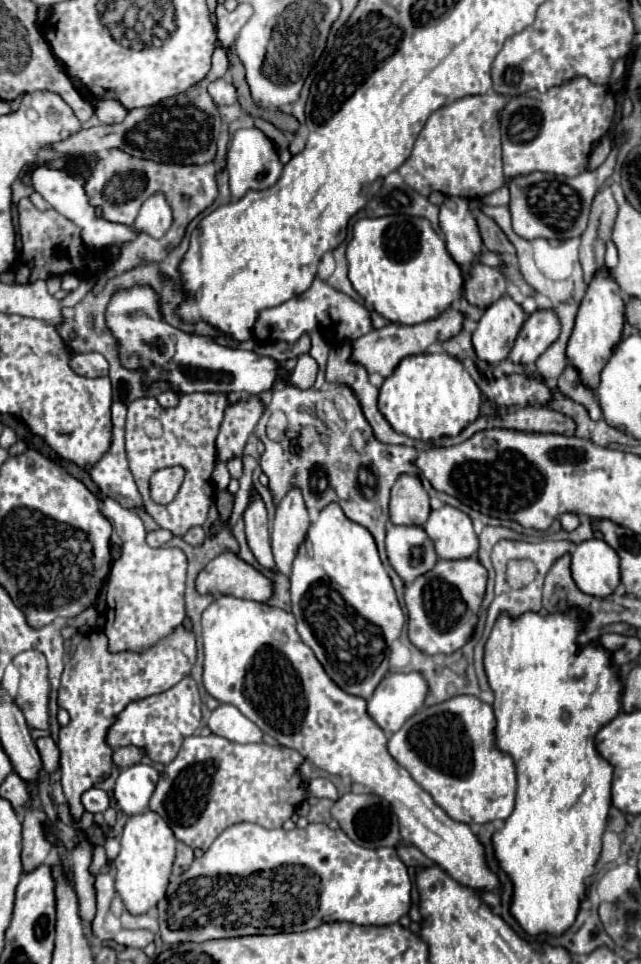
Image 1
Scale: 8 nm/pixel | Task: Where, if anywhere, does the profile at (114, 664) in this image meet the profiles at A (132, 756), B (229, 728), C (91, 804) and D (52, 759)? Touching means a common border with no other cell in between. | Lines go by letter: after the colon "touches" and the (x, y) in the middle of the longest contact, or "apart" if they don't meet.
A: touches (111, 757)
B: apart
C: touches (82, 795)
D: touches (59, 755)

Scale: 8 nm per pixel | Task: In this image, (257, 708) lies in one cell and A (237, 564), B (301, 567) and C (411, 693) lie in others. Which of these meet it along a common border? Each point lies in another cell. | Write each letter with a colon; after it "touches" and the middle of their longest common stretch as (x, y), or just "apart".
A: touches (253, 600)
B: touches (320, 662)
C: touches (374, 719)

